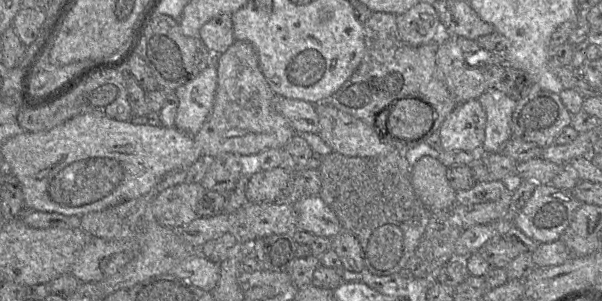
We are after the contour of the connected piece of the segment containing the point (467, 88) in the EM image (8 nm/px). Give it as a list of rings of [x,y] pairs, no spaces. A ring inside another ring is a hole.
[[[446,37],[437,41],[436,64],[452,98],[457,104],[478,99],[488,89],[482,70],[487,67],[467,65],[456,37]]]

